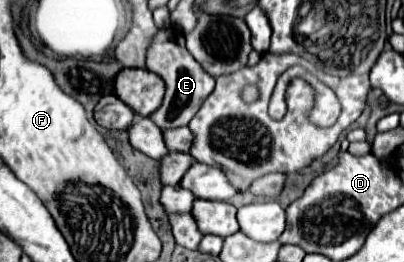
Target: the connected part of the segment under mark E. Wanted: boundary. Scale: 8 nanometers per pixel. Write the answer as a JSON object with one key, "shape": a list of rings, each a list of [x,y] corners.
{"shape":[[[174,27],[158,29],[158,33],[152,37],[152,43],[148,45],[148,53],[146,53],[146,67],[166,81],[166,97],[160,109],[150,115],[150,119],[162,131],[188,125],[190,119],[200,109],[200,105],[204,103],[204,99],[214,91],[214,77],[210,77],[202,69],[202,65],[188,53],[184,45],[184,35],[180,35]]]}

